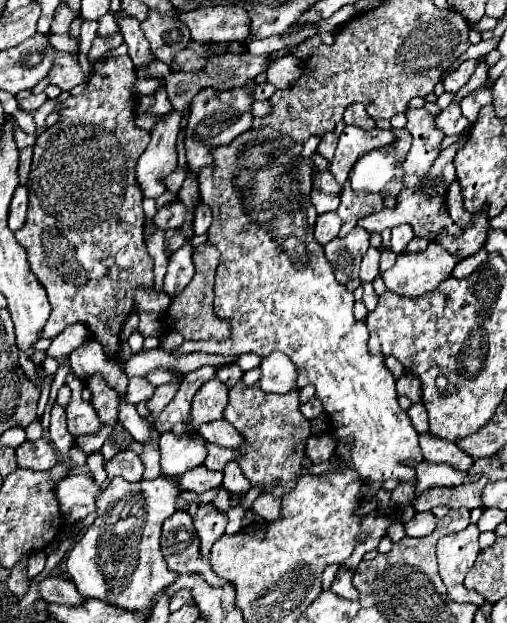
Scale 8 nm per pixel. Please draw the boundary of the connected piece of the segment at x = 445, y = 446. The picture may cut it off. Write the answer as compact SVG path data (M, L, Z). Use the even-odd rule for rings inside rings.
M430 433L420 435L420 449L428 463L446 463L446 465L452 465L454 469L462 469L460 473L466 473L474 465L472 455L464 453L458 445L438 439Z

